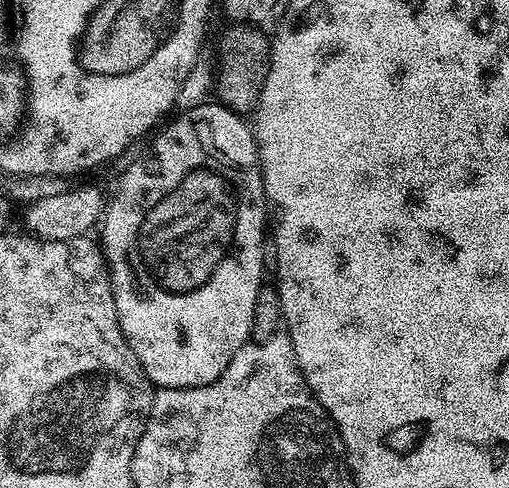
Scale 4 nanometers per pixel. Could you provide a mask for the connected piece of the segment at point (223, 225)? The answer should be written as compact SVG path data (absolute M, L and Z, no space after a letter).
M207 102L186 111L179 111L178 117L159 134L154 145L132 162L126 171L117 177L118 189L114 197L109 197L105 213L100 221L102 240L100 247L106 257L106 267L110 270L110 284L114 287L116 314L120 330L128 346L136 354L142 371L150 379L151 385L158 388L195 388L216 382L220 374L232 362L232 354L240 350L251 339L253 311L259 290L264 285L262 279L262 239L267 239L266 212L268 201L266 187L262 184L262 165L258 162L258 141L249 123L246 124L239 113L226 108L221 102Z

